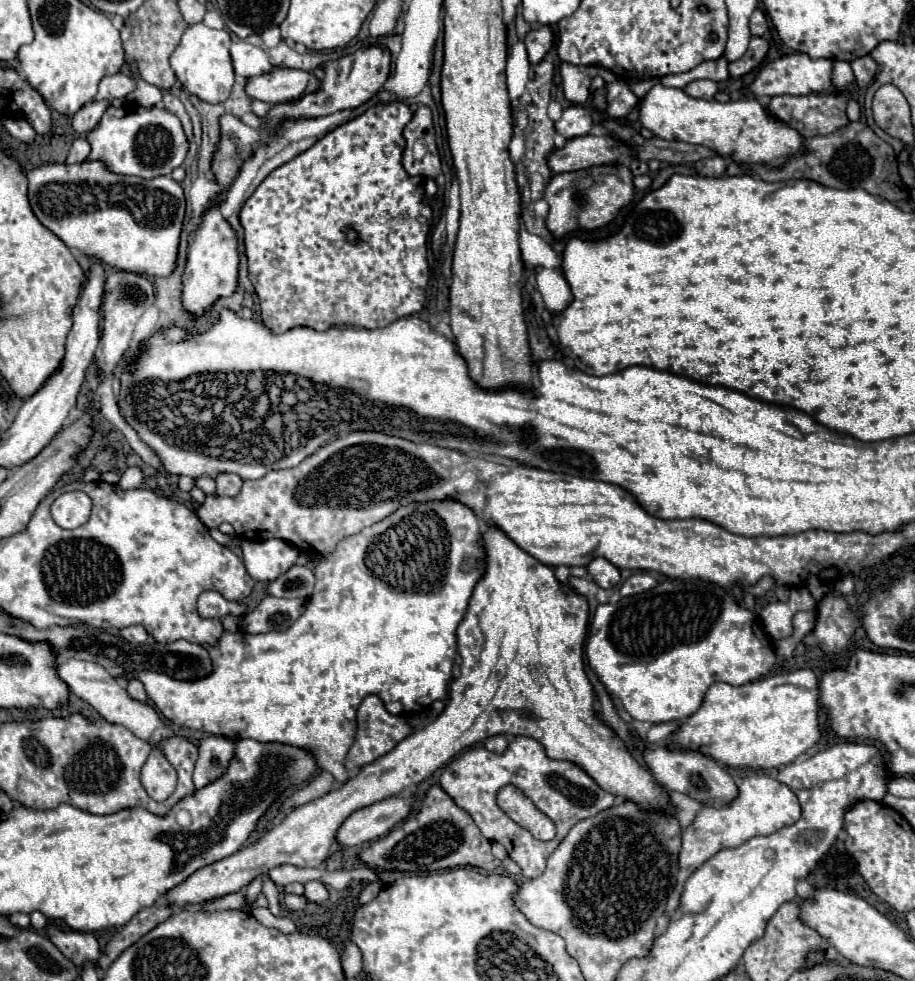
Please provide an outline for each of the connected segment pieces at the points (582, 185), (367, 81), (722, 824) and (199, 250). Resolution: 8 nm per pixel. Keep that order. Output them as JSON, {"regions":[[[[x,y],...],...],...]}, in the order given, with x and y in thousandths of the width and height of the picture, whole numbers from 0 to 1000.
{"regions":[[[[682,167],[649,169],[634,175],[608,177],[595,196],[595,204],[601,208],[597,230],[603,236],[603,241],[612,245],[625,236],[647,236],[667,228],[675,220],[675,216],[691,206],[691,181],[693,179],[689,171]]],[[[415,47],[393,49],[387,55],[380,55],[365,63],[356,63],[352,67],[354,80],[352,80],[348,94],[334,96],[334,98],[330,98],[330,102],[323,102],[321,106],[304,106],[297,110],[299,110],[299,114],[321,114],[321,118],[358,118],[369,112],[391,110],[393,106],[402,104],[424,82],[426,63],[428,61],[426,61],[424,49],[415,49]]],[[[820,789],[811,793],[807,801],[807,811],[800,815],[800,820],[789,824],[772,820],[765,824],[758,838],[745,850],[745,866],[741,873],[743,885],[761,887],[776,873],[789,866],[791,860],[798,860],[798,864],[807,864],[809,860],[824,852],[839,852],[857,842],[868,840],[872,832],[874,832],[872,813],[868,811],[868,807],[863,807],[863,803],[859,803],[859,799],[846,795],[839,789]]],[[[230,210],[221,218],[221,226],[216,234],[212,236],[212,245],[205,255],[205,267],[201,275],[201,298],[199,308],[201,314],[210,320],[223,320],[236,304],[251,302],[258,296],[260,285],[260,243],[254,230],[247,226],[247,222],[240,216],[240,210]]]]}

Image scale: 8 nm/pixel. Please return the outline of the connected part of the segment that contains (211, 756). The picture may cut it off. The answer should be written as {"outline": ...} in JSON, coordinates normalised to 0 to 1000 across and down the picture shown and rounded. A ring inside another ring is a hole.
{"outline":[[[227,750],[219,754],[216,760],[216,775],[212,785],[212,801],[214,805],[232,799],[240,791],[245,791],[258,758],[245,750]]]}

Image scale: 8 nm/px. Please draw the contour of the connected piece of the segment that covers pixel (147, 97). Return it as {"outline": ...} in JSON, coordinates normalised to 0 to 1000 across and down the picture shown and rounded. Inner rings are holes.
{"outline":[[[149,80],[149,92],[140,100],[144,104],[162,110],[162,108],[173,108],[177,104],[177,94],[170,88],[160,86],[155,80]]]}

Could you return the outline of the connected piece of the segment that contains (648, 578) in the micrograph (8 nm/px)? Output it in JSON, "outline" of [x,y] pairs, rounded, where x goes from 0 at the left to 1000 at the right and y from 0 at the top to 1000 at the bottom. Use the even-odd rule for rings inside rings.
{"outline":[[[693,583],[680,597],[678,597],[678,608],[684,610],[684,608],[691,608],[691,606],[697,606],[697,603],[706,603],[710,599],[715,599],[717,589],[708,583]]]}

